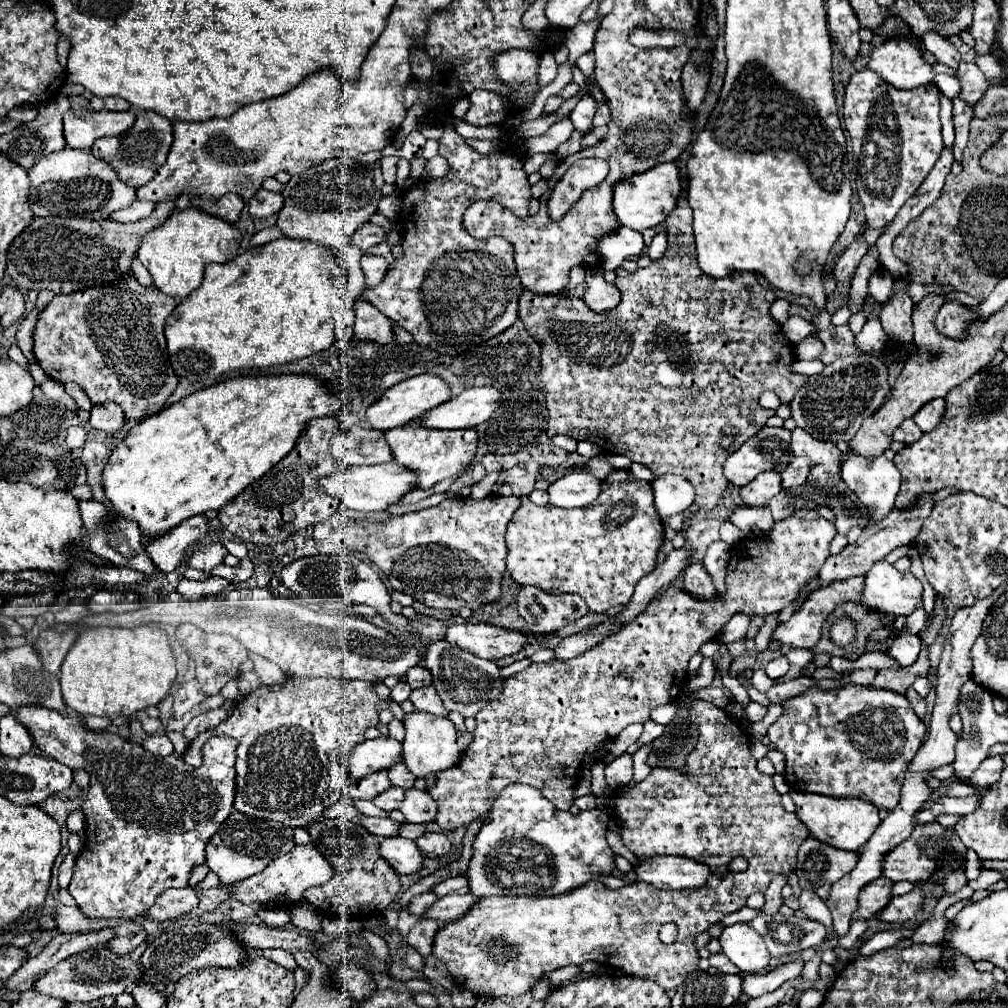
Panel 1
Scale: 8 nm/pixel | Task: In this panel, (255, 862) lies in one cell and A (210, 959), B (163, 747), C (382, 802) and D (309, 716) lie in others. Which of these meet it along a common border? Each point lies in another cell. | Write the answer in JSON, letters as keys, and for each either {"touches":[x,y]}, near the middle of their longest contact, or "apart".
{"A":"apart","B":"apart","C":"apart","D":{"touches":[264,819]}}

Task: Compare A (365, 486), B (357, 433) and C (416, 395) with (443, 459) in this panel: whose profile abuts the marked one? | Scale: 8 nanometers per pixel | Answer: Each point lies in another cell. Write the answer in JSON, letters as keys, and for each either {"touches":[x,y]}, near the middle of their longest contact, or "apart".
{"A":{"touches":[407,468]},"B":{"touches":[388,445]},"C":{"touches":[398,426]}}

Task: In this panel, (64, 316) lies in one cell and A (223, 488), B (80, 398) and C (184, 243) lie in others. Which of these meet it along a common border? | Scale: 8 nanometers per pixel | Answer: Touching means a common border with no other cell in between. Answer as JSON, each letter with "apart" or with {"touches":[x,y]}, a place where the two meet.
{"A":{"touches":[152,414]},"B":{"touches":[82,389]},"C":{"touches":[165,293]}}

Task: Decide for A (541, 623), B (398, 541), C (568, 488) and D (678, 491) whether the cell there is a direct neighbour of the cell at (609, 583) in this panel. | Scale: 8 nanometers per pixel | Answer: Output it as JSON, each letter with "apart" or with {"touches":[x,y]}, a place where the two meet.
{"A":{"touches":[559,591]},"B":{"touches":[505,535]},"C":{"touches":[581,506]},"D":{"touches":[654,503]}}

